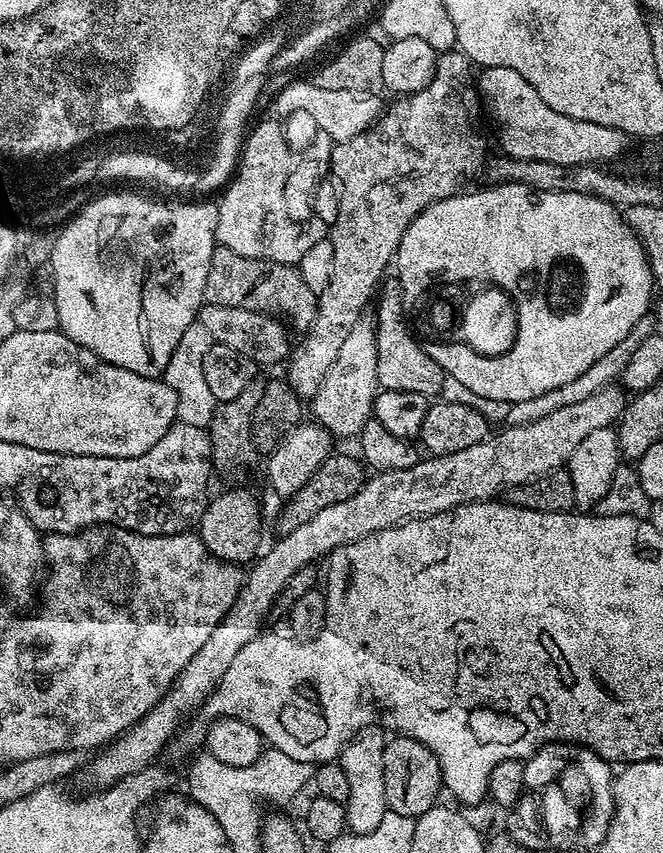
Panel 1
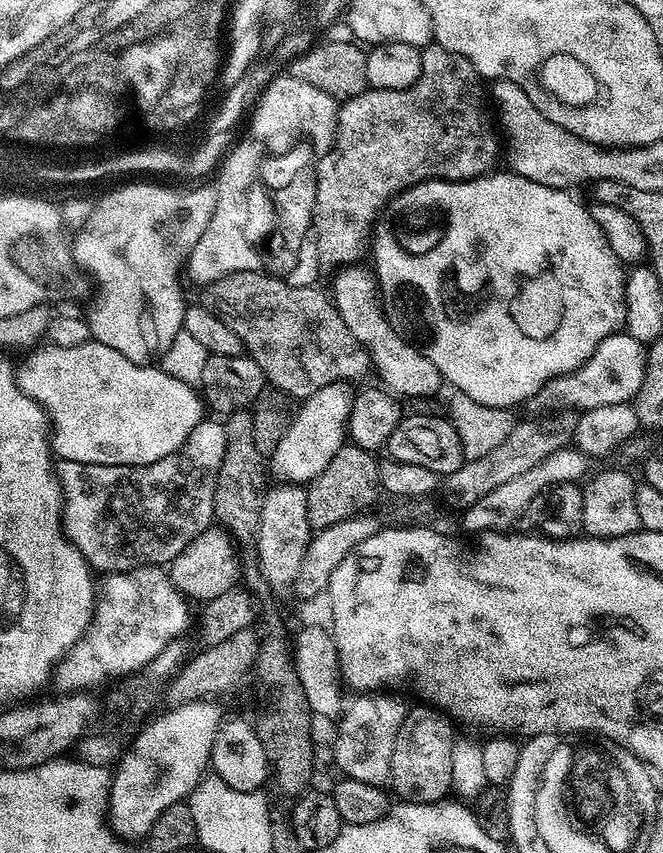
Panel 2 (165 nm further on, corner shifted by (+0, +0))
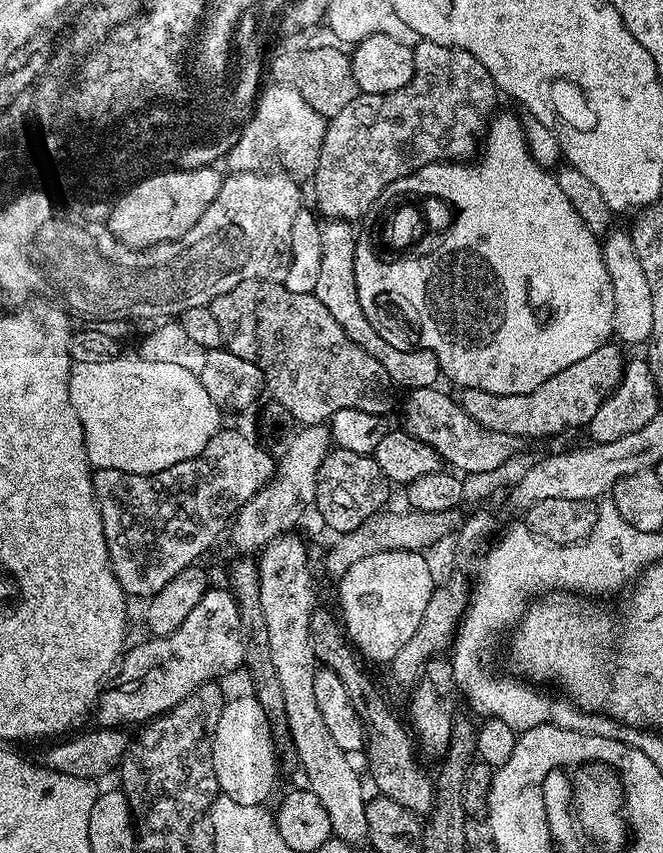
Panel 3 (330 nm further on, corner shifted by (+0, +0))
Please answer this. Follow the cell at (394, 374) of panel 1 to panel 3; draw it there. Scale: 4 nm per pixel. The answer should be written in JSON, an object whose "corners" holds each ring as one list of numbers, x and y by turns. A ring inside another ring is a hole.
{"corners":[[325,219,321,223,322,267,318,273,318,286,314,293,318,302,322,302,322,306,326,306,330,314,334,314,338,326,342,326,348,337,358,342,358,346,362,346,362,350,366,350,370,358,378,358,378,362,382,362,386,374,390,374,392,383,397,389,437,387,441,383,439,380,442,380,442,373,438,358,431,350,421,347,420,352,411,352,408,348,400,348,401,346,386,342,386,338,382,338,382,334,378,334,374,326,370,326,370,318,366,318,362,302,358,302,354,278,354,258,358,254,358,240,356,244,356,232,352,228,355,227,347,220]]}

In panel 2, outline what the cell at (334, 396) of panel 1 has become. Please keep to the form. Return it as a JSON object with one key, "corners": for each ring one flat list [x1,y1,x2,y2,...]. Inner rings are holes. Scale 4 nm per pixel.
{"corners":[[344,382,322,386,322,390,299,405,293,425,270,457,271,471,273,468,285,481,304,486,318,478,326,466,330,466,330,458,334,458,334,454,338,454,338,450,346,443,348,422,352,419,354,392,348,388,351,387]]}

